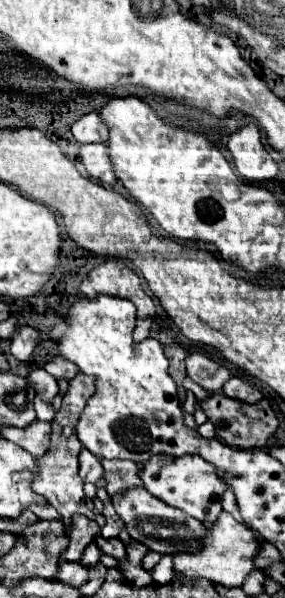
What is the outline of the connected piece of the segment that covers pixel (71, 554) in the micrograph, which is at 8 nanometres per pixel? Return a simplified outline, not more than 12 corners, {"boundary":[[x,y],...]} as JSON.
{"boundary":[[82,515],[66,533],[64,561],[78,561],[100,527]]}

